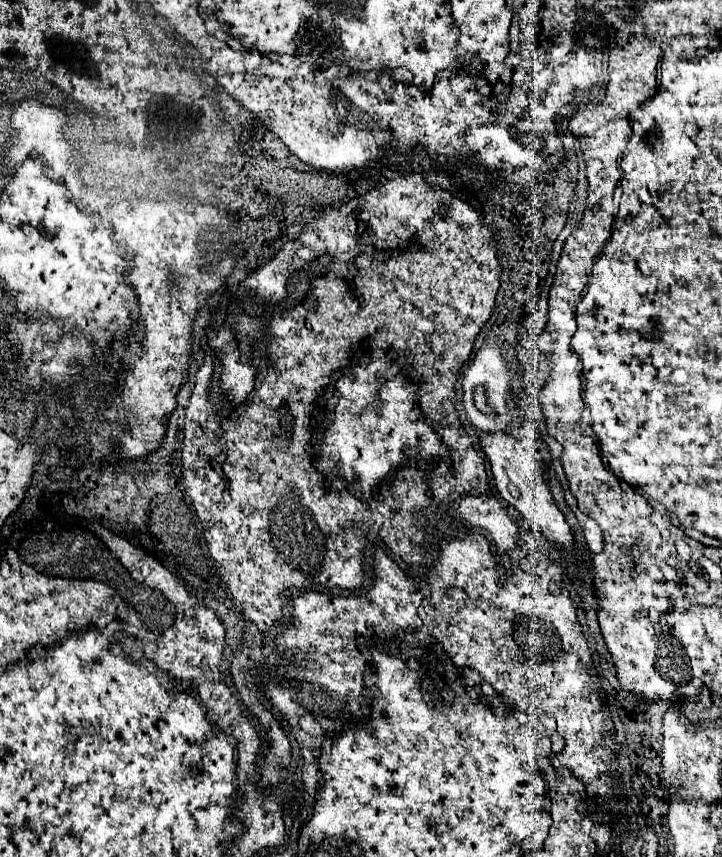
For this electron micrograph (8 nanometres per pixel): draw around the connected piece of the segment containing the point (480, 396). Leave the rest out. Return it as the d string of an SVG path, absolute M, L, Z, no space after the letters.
M477 386L473 390L473 398L475 398L475 406L483 412L483 414L493 414L489 402L487 402L487 394L485 394L485 388L483 386Z

